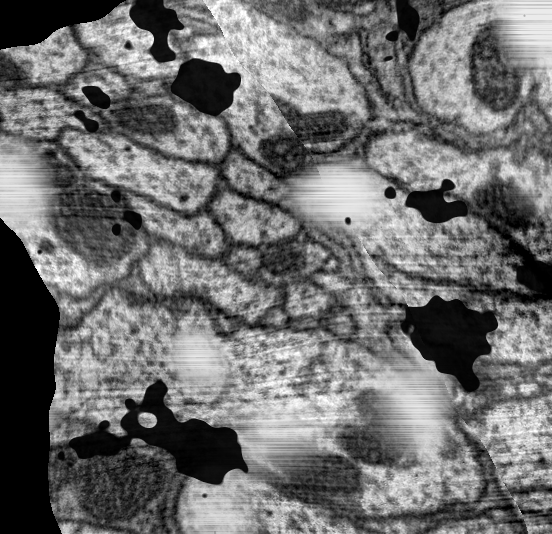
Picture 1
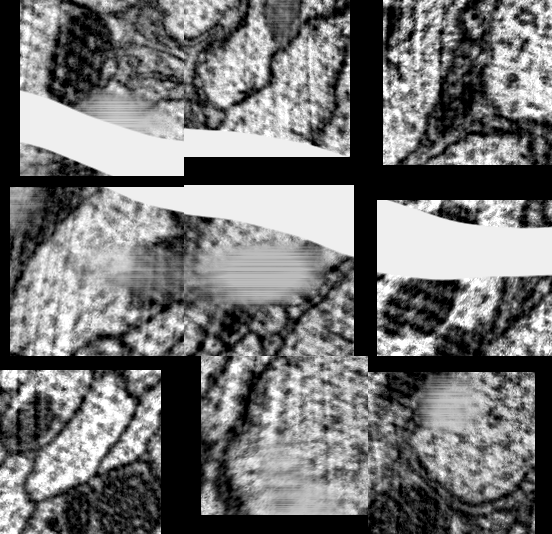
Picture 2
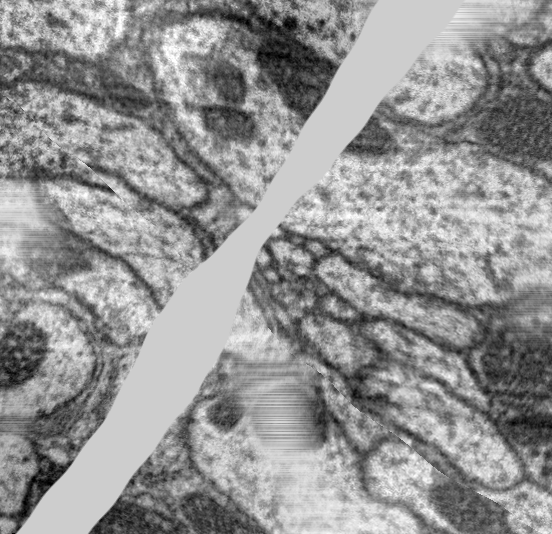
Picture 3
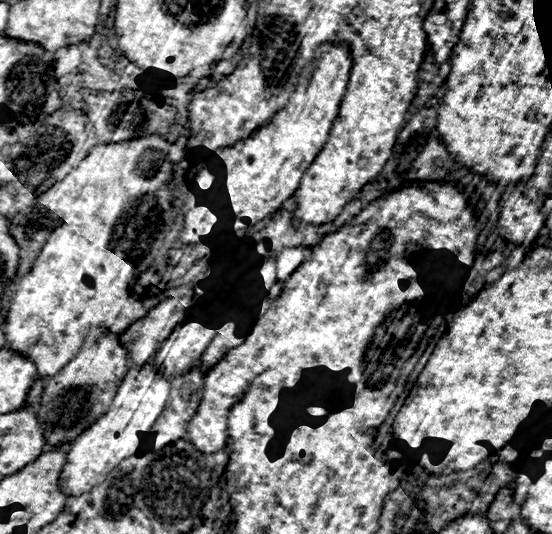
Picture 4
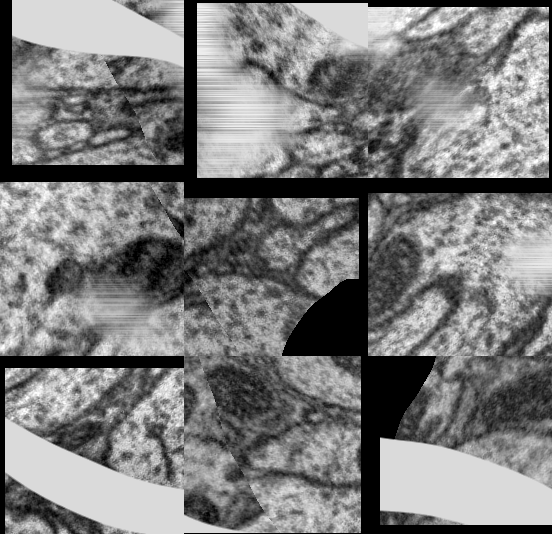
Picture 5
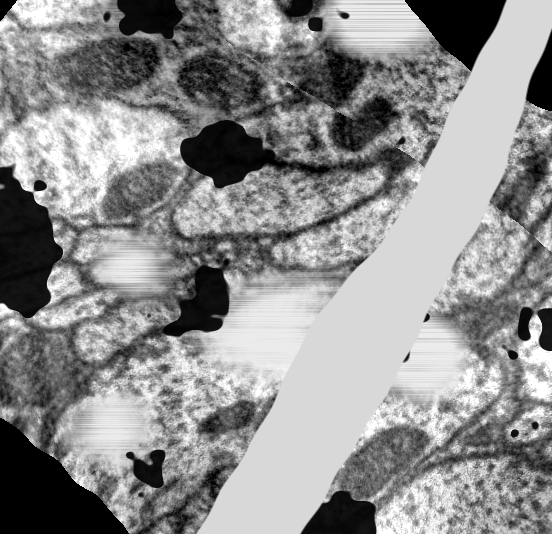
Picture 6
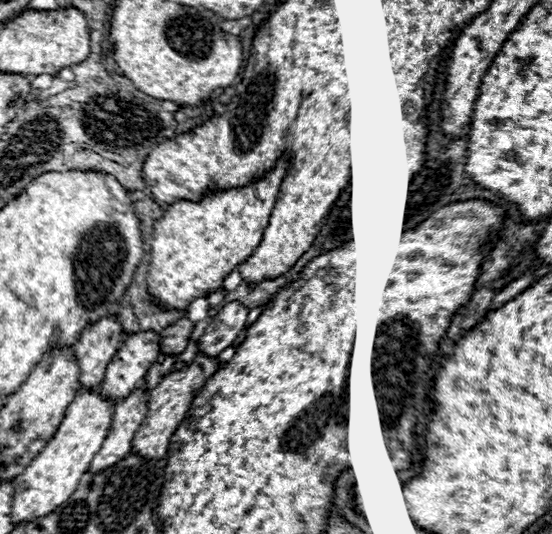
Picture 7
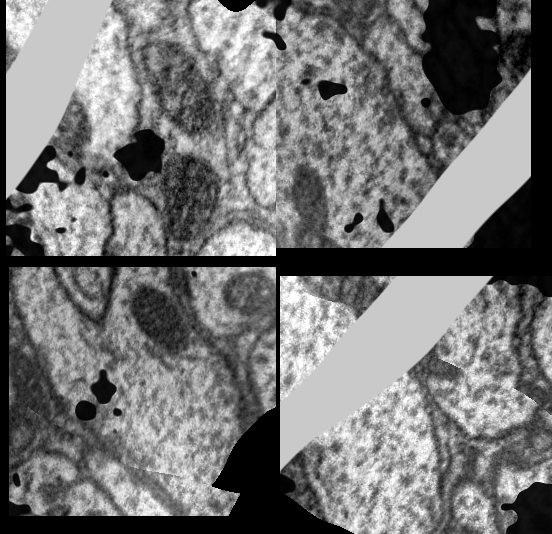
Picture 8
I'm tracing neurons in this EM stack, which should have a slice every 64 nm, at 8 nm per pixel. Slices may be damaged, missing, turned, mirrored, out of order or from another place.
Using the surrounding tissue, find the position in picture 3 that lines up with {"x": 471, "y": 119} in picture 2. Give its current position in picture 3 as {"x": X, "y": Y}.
{"x": 115, "y": 65}

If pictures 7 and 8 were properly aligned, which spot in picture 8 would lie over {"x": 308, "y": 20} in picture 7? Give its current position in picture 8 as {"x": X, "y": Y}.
{"x": 213, "y": 421}

